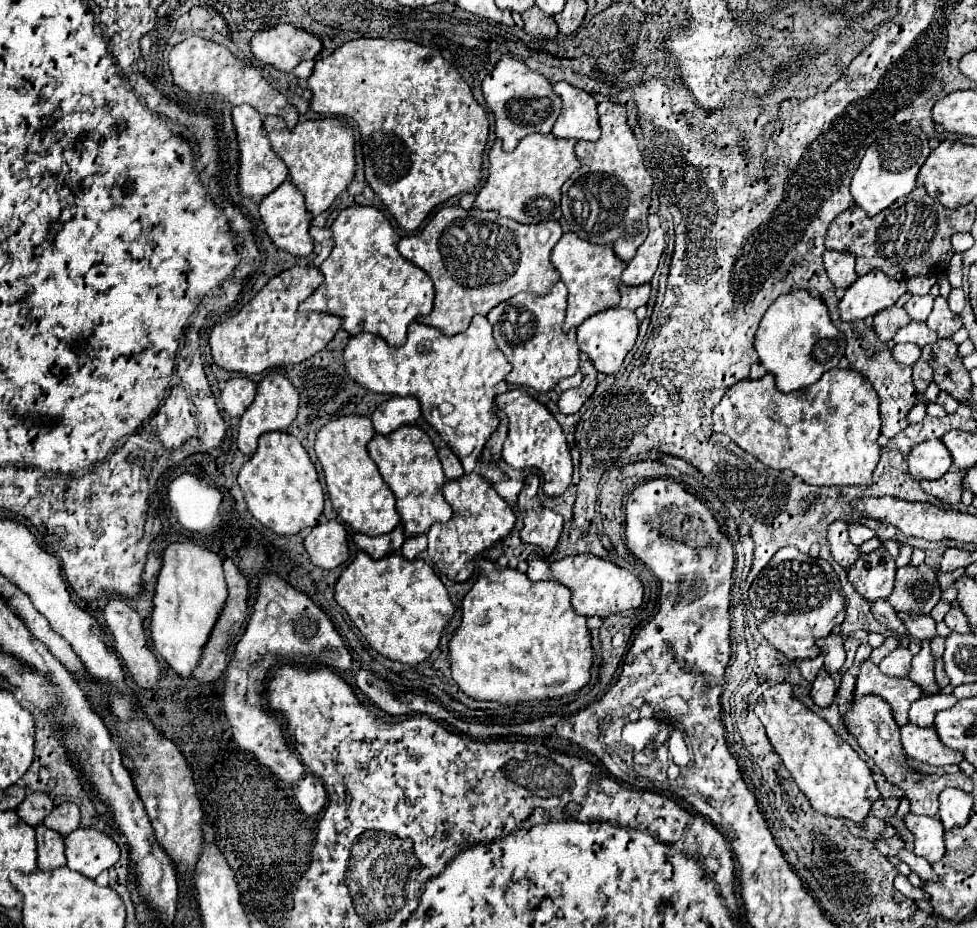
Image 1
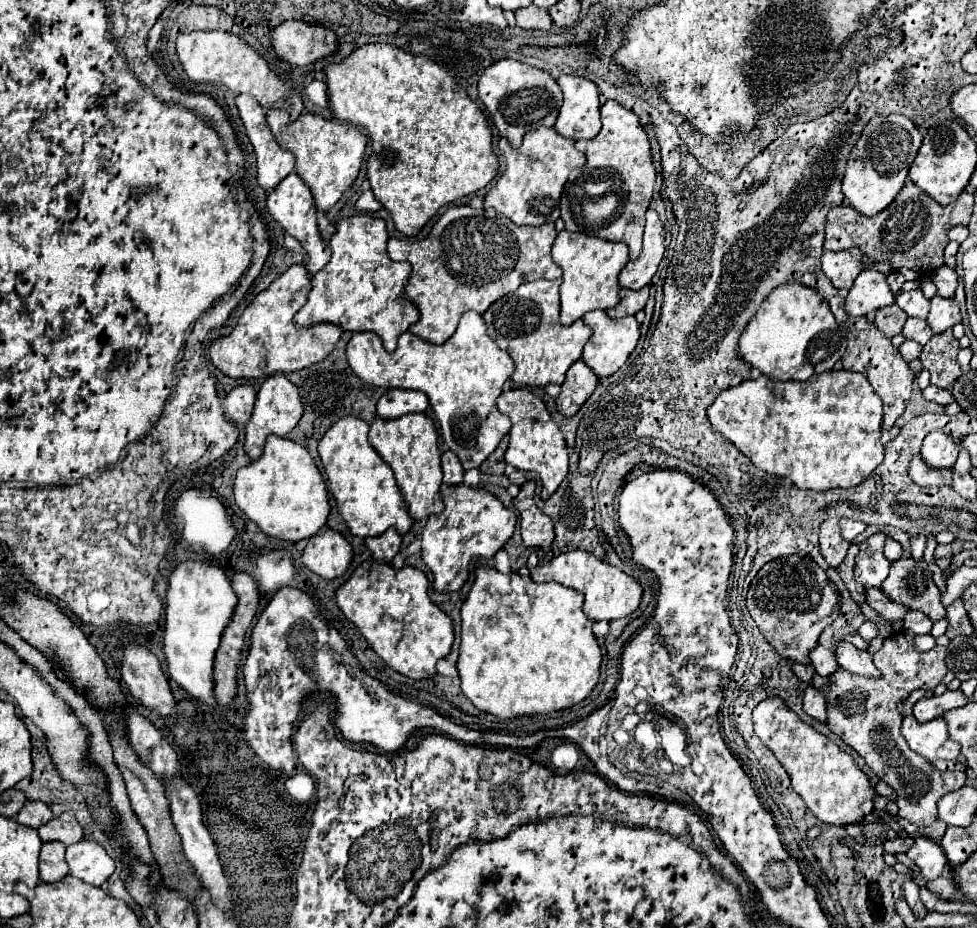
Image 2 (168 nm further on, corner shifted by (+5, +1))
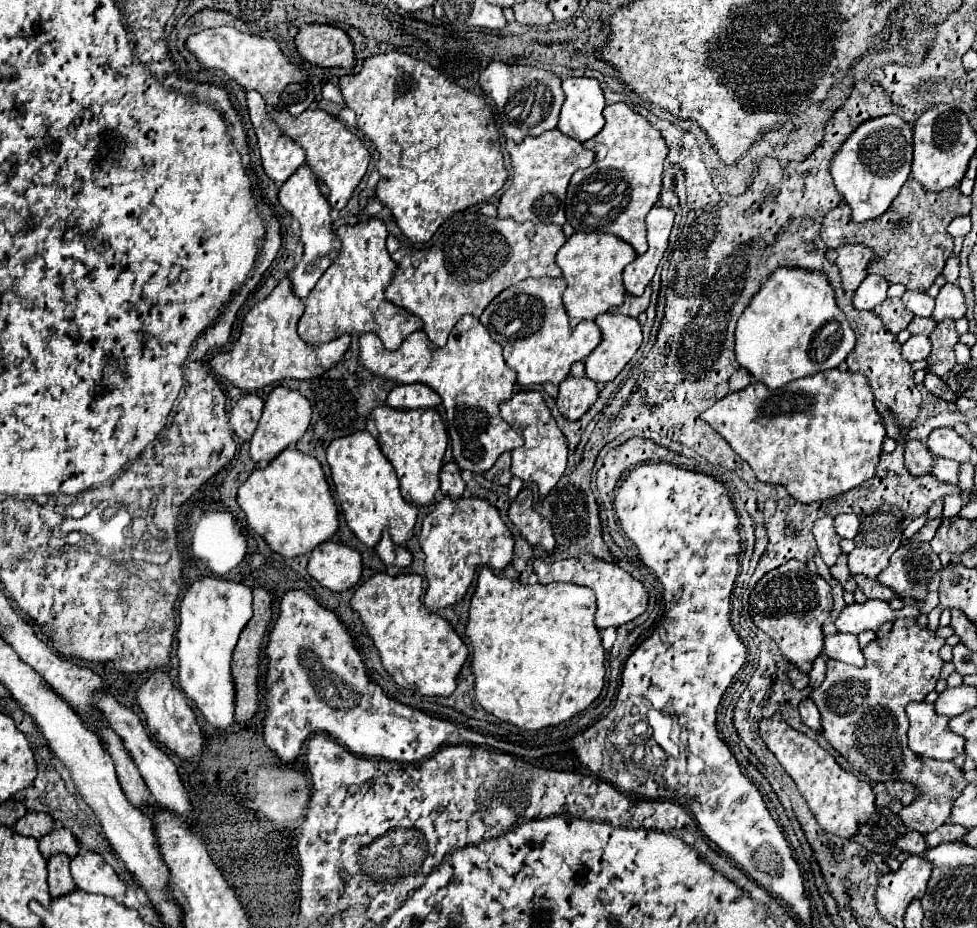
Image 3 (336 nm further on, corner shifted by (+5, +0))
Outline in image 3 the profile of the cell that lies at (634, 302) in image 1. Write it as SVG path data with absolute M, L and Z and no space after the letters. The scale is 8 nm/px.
M648 287L648 289L646 289L646 293L644 293L644 295L640 295L640 297L626 295L624 303L622 303L620 307L614 307L614 309L610 309L610 313L620 313L620 315L624 313L624 315L638 317L642 311L646 311L646 309L648 309L648 305L650 305L650 293L652 293L652 289Z

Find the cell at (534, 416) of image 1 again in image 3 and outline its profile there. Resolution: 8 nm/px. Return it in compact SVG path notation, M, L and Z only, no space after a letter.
M520 391L510 401L500 405L502 419L518 429L524 437L524 445L512 451L512 473L522 481L534 481L542 497L550 493L550 489L558 483L566 469L566 437L558 429L548 405L538 391Z

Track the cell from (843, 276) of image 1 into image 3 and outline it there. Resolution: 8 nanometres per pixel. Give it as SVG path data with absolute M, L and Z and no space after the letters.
M854 243L828 249L828 259L838 265L842 275L842 287L848 295L852 295L866 277L866 265L874 259L874 253L866 245Z

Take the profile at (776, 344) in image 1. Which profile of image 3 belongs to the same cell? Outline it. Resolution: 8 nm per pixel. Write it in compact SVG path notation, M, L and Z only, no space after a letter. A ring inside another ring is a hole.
M778 267L774 273L762 283L760 291L754 293L748 307L738 319L736 325L736 361L758 381L762 381L768 389L784 387L786 383L814 375L824 369L838 367L854 349L856 335L848 325L844 313L838 309L834 299L834 289L828 283L828 275L824 271L810 271L810 269L792 269L792 267ZM828 323L836 323L838 331L828 333L824 327Z

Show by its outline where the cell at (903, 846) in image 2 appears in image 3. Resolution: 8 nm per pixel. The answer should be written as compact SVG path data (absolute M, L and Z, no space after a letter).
M906 833L904 837L900 837L900 839L896 839L896 847L900 847L902 851L908 851L908 853L912 853L912 855L920 855L920 853L924 853L926 851L926 839L924 839L924 835L922 833Z

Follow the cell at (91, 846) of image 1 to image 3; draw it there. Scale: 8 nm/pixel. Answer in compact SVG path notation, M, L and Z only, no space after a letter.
M84 851L76 855L70 863L72 879L78 889L86 893L100 893L108 897L120 897L126 891L126 885L114 873L114 869L94 851Z

